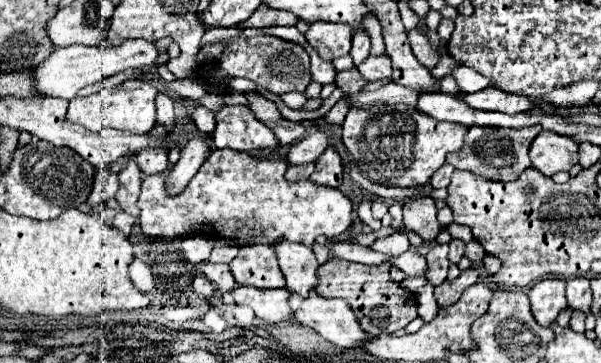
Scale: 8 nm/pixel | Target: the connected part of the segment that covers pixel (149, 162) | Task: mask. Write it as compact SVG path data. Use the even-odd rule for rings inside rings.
M154 148L154 150L142 150L138 156L136 156L136 164L140 166L140 170L146 174L146 176L152 176L152 174L160 174L168 168L168 154L166 150L162 148Z

